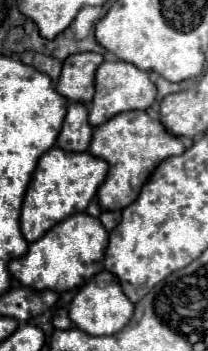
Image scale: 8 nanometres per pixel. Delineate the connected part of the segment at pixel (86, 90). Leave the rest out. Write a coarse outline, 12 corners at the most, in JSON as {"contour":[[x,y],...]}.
{"contour":[[81,52],[63,62],[57,92],[73,102],[93,100],[101,54]]}

